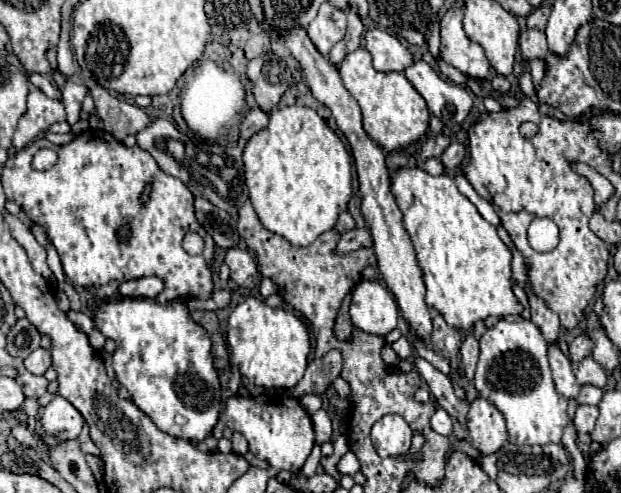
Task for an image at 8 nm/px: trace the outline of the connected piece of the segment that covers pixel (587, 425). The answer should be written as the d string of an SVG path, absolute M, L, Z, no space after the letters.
M578 406L574 416L574 426L582 434L590 434L594 430L598 418L598 406Z

